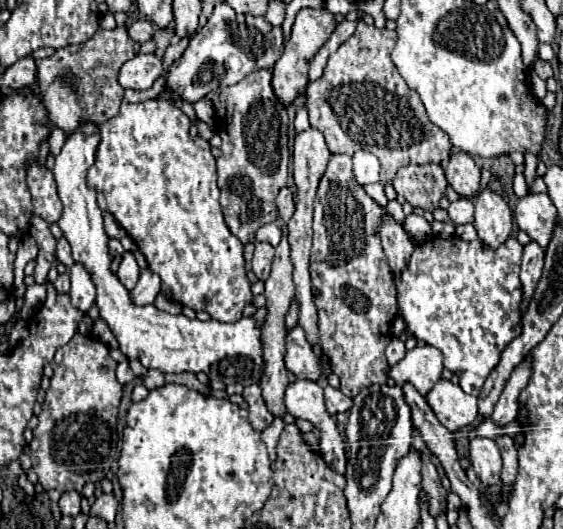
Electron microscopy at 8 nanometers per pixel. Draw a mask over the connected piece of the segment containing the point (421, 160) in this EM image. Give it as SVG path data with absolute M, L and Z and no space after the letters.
M357 18L357 28L349 40L345 40L337 52L329 56L325 72L319 80L307 86L307 112L311 128L317 128L325 134L327 146L333 154L349 154L357 150L365 150L375 154L381 160L381 182L391 182L395 172L405 164L427 164L427 162L441 162L451 154L449 136L435 126L425 112L425 106L415 90L411 90L401 74L397 72L391 52L395 48L397 34L393 30L379 30L373 24L365 24Z

